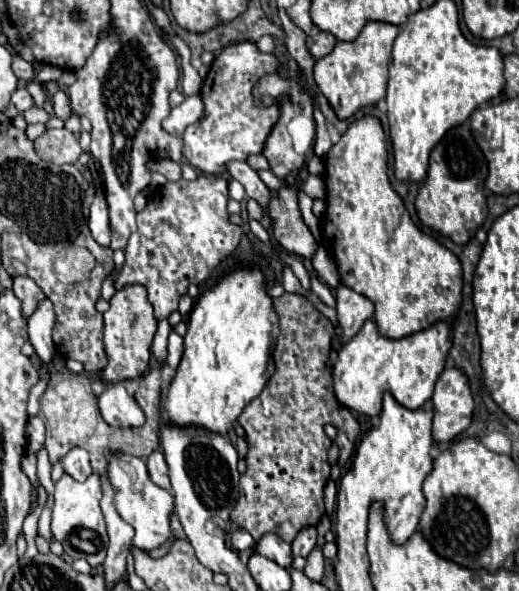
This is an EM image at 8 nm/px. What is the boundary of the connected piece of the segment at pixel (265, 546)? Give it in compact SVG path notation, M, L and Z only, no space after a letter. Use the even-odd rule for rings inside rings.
M265 533L259 543L253 545L255 553L265 555L267 559L279 563L281 567L287 567L291 563L291 545L283 543L275 533Z

